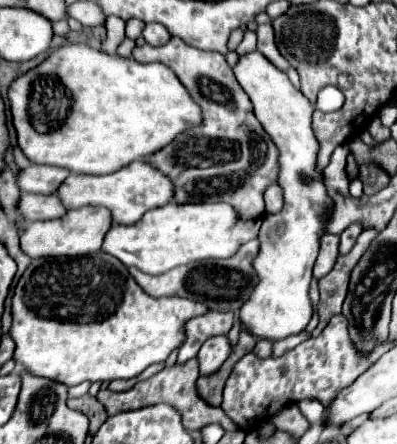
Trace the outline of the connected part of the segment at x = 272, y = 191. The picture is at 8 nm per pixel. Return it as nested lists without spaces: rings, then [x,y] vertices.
[[[277,184],[270,185],[264,193],[264,200],[267,214],[278,213],[284,205],[282,189]]]

